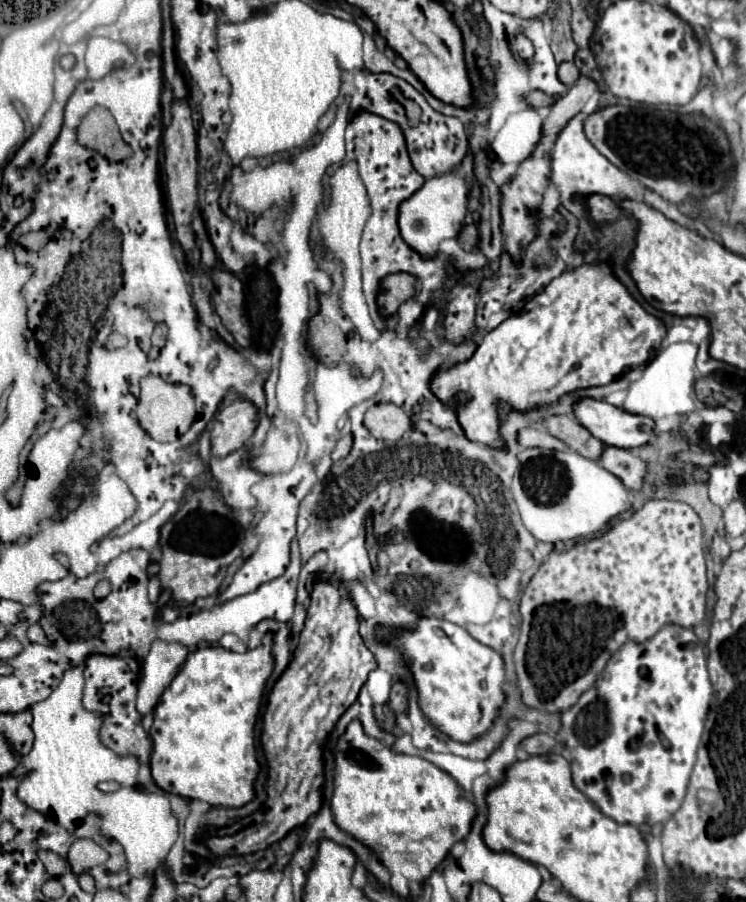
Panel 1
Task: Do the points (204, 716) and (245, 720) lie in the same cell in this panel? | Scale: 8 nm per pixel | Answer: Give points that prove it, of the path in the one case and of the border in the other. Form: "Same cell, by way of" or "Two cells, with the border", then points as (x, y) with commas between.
Same cell, by way of (226, 720)

